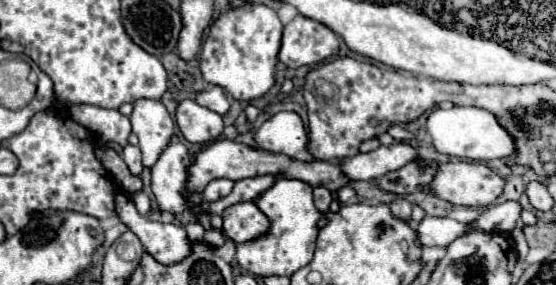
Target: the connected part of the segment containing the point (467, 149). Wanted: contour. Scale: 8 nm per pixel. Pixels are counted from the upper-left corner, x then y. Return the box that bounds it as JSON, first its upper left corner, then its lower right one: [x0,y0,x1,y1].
[426,104,514,160]

